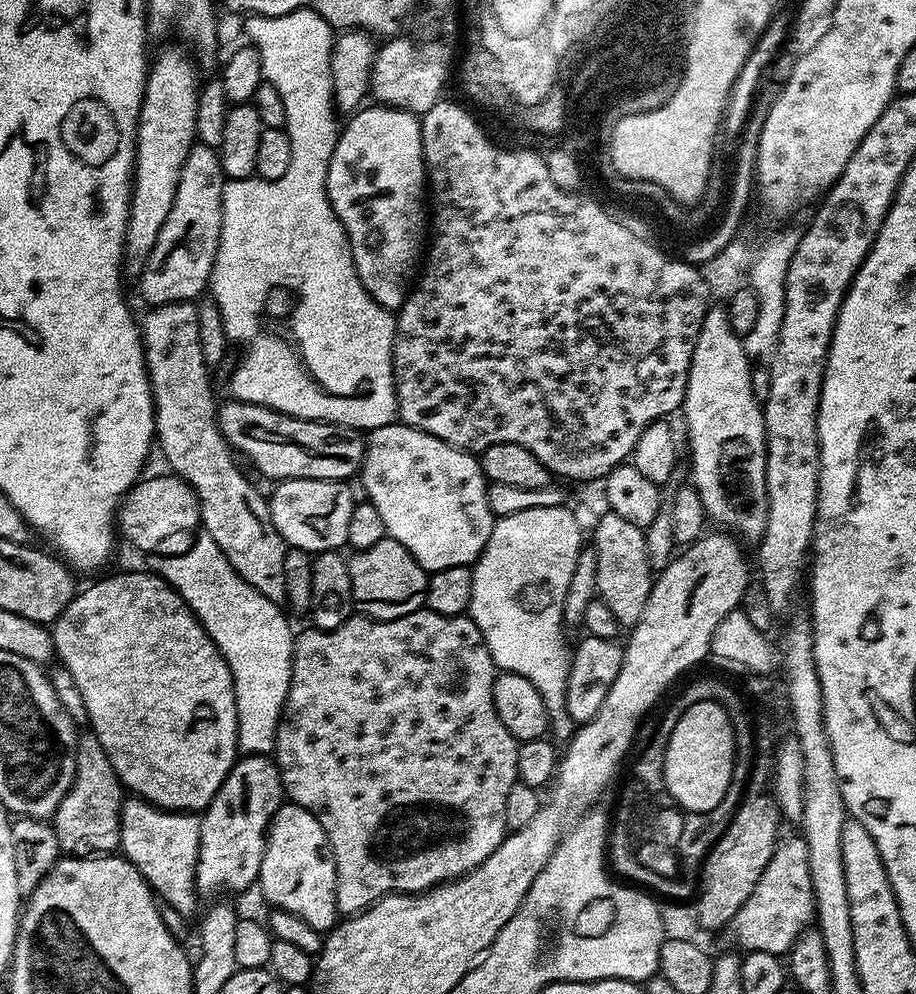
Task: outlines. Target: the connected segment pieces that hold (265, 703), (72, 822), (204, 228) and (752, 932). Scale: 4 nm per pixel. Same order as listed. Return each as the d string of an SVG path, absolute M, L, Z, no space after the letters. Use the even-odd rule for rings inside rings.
M201 531L188 545L188 549L176 556L152 554L147 560L147 567L161 576L188 603L189 610L200 620L206 634L216 643L216 649L226 658L230 666L236 695L238 714L236 742L239 751L253 756L268 756L276 746L278 722L284 709L286 694L290 690L292 677L294 631L292 632L287 618L284 617L285 609L277 601L258 594L258 590L250 586L250 582L246 582L234 569L225 566L228 562L226 554L218 550L218 542L214 542L214 538L210 538L210 534L206 531Z
M91 734L81 735L76 741L74 782L50 820L58 834L61 853L68 856L115 853L120 846L120 805L125 796L114 766L110 766L110 758L106 758L106 750L102 750L102 742Z
M199 142L193 144L190 154L182 166L182 174L178 178L178 190L174 194L174 206L170 206L170 214L166 214L166 222L162 222L162 230L158 230L158 242L154 242L154 250L150 250L148 261L144 263L144 270L138 277L140 292L144 295L146 302L145 305L192 302L205 295L212 279L212 267L216 261L216 251L220 245L222 190L225 179L224 167L220 164L219 151L214 148L207 148L205 144Z
M785 835L777 843L774 854L754 886L754 894L746 898L742 910L734 914L730 925L732 940L741 944L744 952L762 950L783 957L791 952L801 932L814 920L814 890L810 882L810 850L803 835Z

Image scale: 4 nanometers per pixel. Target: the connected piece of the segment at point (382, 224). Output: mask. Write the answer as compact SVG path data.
M364 106L355 113L356 124L343 125L342 146L337 146L330 158L328 167L328 200L332 203L332 209L348 235L350 250L354 258L354 266L358 270L358 278L362 286L383 308L398 310L407 298L414 283L414 277L418 272L418 265L422 260L422 249L426 244L426 212L424 216L424 204L426 208L426 169L424 167L424 151L422 150L422 134L420 133L420 120L413 113L404 112L400 108L387 106Z

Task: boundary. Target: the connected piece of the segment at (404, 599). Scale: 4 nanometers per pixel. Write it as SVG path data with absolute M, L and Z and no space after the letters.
M385 538L374 546L362 548L347 557L352 587L352 603L357 613L374 620L393 620L425 607L424 595L428 589L429 573L396 540Z

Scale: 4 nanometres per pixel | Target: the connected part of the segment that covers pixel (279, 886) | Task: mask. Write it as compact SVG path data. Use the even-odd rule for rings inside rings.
M291 802L280 805L272 815L266 833L268 841L258 877L258 888L277 909L302 918L311 928L324 934L336 927L336 863L322 830L322 822L310 810Z

